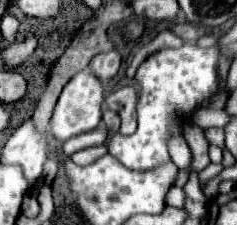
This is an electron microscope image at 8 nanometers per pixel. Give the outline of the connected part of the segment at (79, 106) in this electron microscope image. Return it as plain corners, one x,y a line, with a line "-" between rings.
85,68
79,74
75,74
67,82
67,86
63,88
63,92
59,96
59,102
55,106
55,112
53,112
53,118
51,118
51,134
53,134
53,138
57,138
59,142
65,142
71,136
95,130
99,126
101,118
103,118
103,110
101,110
103,100
105,100
103,82
97,80
97,76
93,76
91,68

